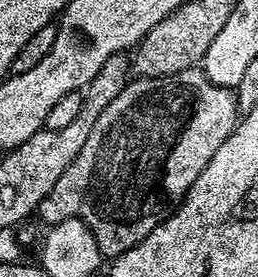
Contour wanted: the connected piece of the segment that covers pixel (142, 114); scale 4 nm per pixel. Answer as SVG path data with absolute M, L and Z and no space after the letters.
M188 70L178 72L176 76L162 76L161 78L140 76L132 79L125 86L125 90L121 90L121 94L117 94L117 98L113 98L113 102L109 102L109 106L105 106L105 110L101 110L101 118L97 118L97 122L93 122L93 131L89 133L89 138L85 138L85 146L81 146L81 154L77 154L77 158L73 158L73 162L69 162L69 170L65 170L65 174L61 174L61 178L57 178L57 186L53 186L53 190L40 202L37 209L38 219L43 219L47 226L60 223L65 219L79 219L92 231L96 238L97 249L100 250L103 258L114 258L125 254L125 250L137 246L160 224L160 217L164 215L164 212L159 203L166 196L181 198L186 194L187 188L193 186L193 182L197 182L201 170L205 170L205 166L209 166L209 158L213 158L213 154L217 154L221 142L225 142L225 138L231 136L236 123L237 109L234 91L217 86L201 70Z

